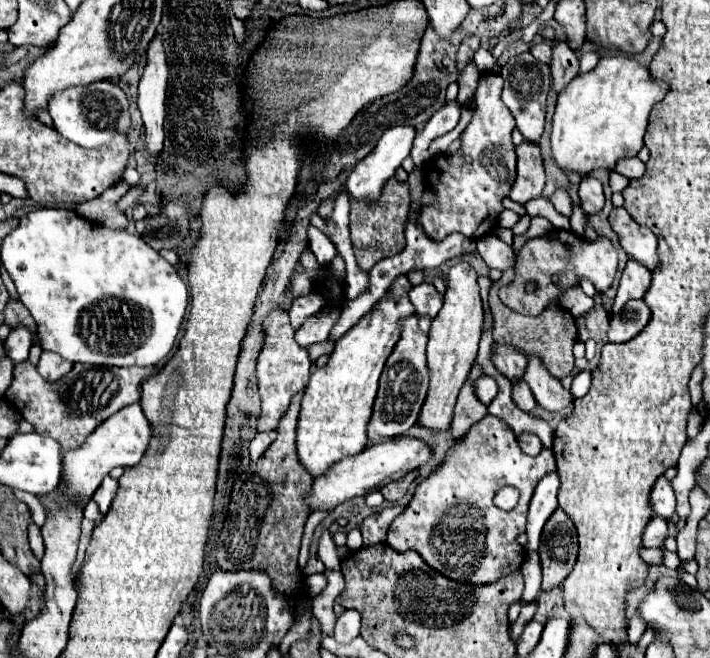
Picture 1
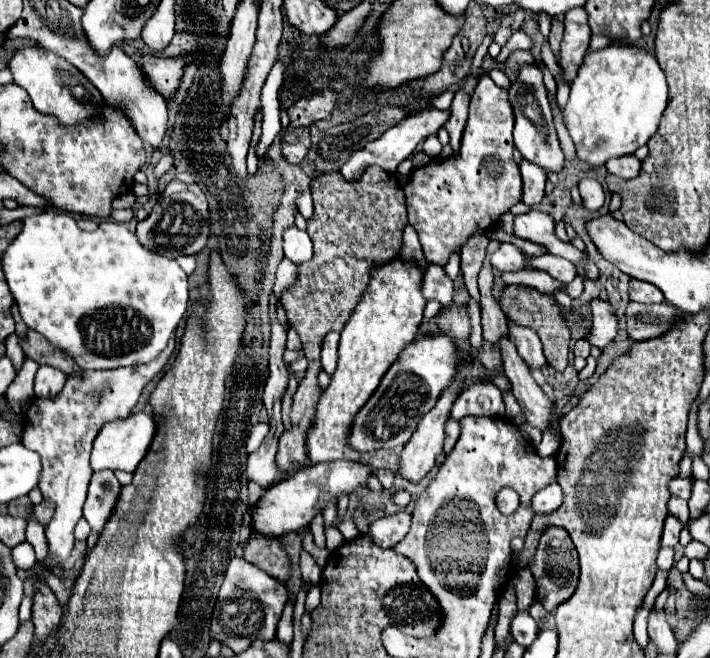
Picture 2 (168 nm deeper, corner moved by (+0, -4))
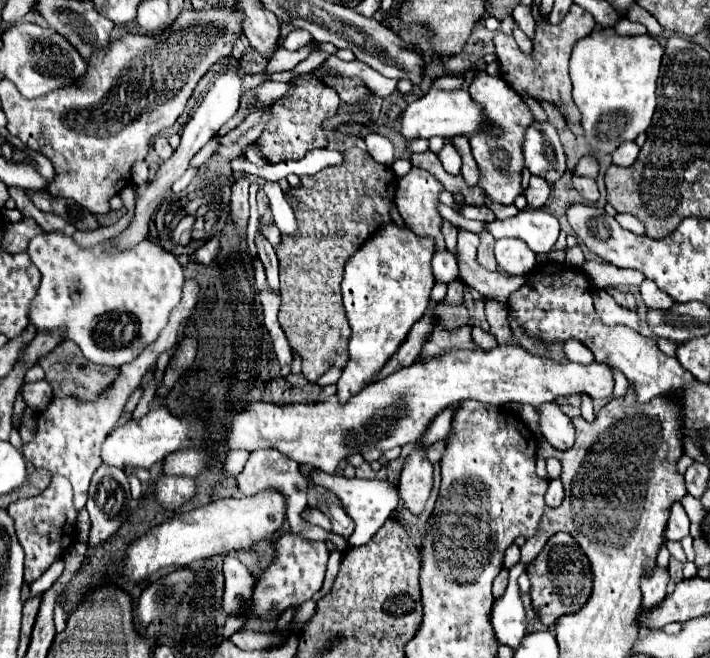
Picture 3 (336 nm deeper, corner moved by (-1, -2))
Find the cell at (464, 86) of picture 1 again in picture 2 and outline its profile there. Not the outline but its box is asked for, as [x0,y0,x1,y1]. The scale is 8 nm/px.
[423,134,441,158]

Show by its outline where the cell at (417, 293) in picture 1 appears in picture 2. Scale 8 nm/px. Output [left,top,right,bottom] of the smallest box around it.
[423,266,453,308]

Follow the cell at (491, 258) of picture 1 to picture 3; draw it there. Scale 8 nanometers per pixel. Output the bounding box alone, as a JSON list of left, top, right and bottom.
[496,238,534,276]

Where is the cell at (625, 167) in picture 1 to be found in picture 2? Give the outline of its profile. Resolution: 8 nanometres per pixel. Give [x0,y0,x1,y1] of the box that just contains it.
[607,154,641,178]

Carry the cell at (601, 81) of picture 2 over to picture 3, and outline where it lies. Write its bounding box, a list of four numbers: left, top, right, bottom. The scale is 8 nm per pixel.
[570,28,664,152]

